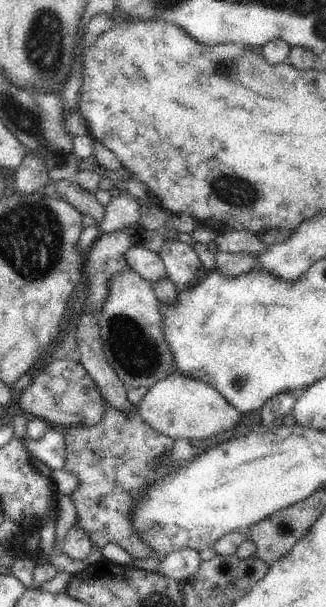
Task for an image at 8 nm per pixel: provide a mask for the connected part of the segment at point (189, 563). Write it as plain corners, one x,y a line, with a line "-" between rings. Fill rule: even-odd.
188,548
174,550
161,560
159,569
155,573
183,584
190,576
195,576
201,562
196,550

